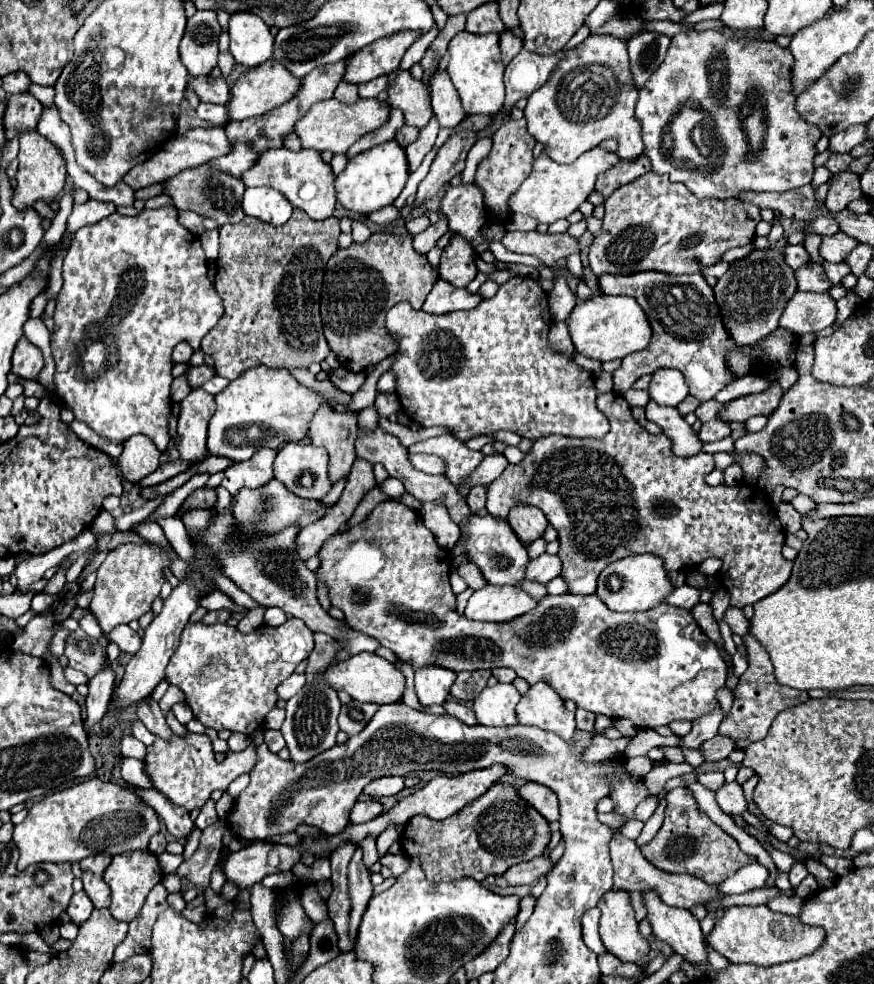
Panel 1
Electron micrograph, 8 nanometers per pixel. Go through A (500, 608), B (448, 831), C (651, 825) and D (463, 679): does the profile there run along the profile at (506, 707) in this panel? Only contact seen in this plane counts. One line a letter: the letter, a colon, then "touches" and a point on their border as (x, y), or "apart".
A: apart
B: apart
C: apart
D: touches (478, 693)

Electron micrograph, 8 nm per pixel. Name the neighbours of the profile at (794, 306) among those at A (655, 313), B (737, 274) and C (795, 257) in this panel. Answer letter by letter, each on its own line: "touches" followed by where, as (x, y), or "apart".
A: touches (788, 329)
B: touches (784, 307)
C: apart

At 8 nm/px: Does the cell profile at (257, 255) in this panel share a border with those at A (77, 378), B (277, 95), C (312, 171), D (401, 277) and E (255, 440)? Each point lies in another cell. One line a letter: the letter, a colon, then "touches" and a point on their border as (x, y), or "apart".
A: touches (221, 315)
B: apart
C: touches (310, 216)
D: touches (320, 300)
E: touches (256, 366)

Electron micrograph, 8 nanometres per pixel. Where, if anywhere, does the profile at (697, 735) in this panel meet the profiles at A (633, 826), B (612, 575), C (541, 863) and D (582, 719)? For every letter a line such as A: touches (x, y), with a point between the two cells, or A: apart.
A: apart
B: apart
C: apart
D: apart

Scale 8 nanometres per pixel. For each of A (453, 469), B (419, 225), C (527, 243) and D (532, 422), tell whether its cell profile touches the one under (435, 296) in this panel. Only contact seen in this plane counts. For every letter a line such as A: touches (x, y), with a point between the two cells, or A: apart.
A: apart
B: apart
C: apart
D: touches (451, 311)

